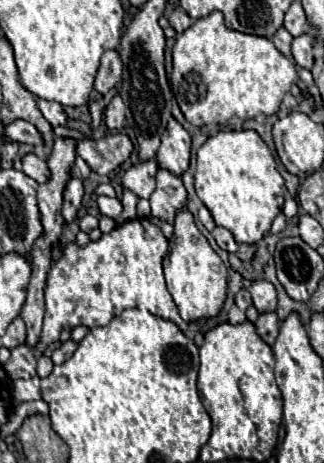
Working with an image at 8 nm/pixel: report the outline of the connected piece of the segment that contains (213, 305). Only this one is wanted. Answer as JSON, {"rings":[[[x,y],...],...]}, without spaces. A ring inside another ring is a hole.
{"rings":[[[180,211],[174,221],[174,237],[170,239],[170,251],[164,259],[164,277],[168,291],[186,323],[198,319],[216,317],[226,301],[228,271],[208,239],[198,231],[190,211]]]}

